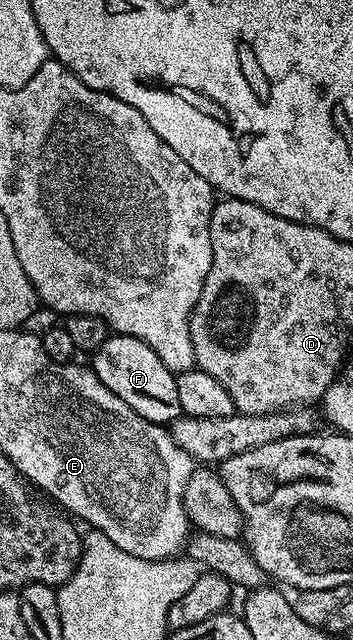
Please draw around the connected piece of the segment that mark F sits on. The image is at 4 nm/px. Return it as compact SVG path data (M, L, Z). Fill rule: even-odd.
M111 334L110 338L104 341L104 345L100 345L100 349L93 352L92 359L94 359L92 369L96 373L96 377L100 377L100 381L104 381L104 385L108 385L108 389L112 389L112 393L116 393L116 397L120 397L120 401L124 401L124 405L136 409L136 413L140 413L140 417L153 423L170 425L182 415L180 396L176 394L178 380L175 372L170 371L168 365L164 365L164 361L160 361L160 357L156 357L154 350L148 345L144 345L144 341L127 335Z

